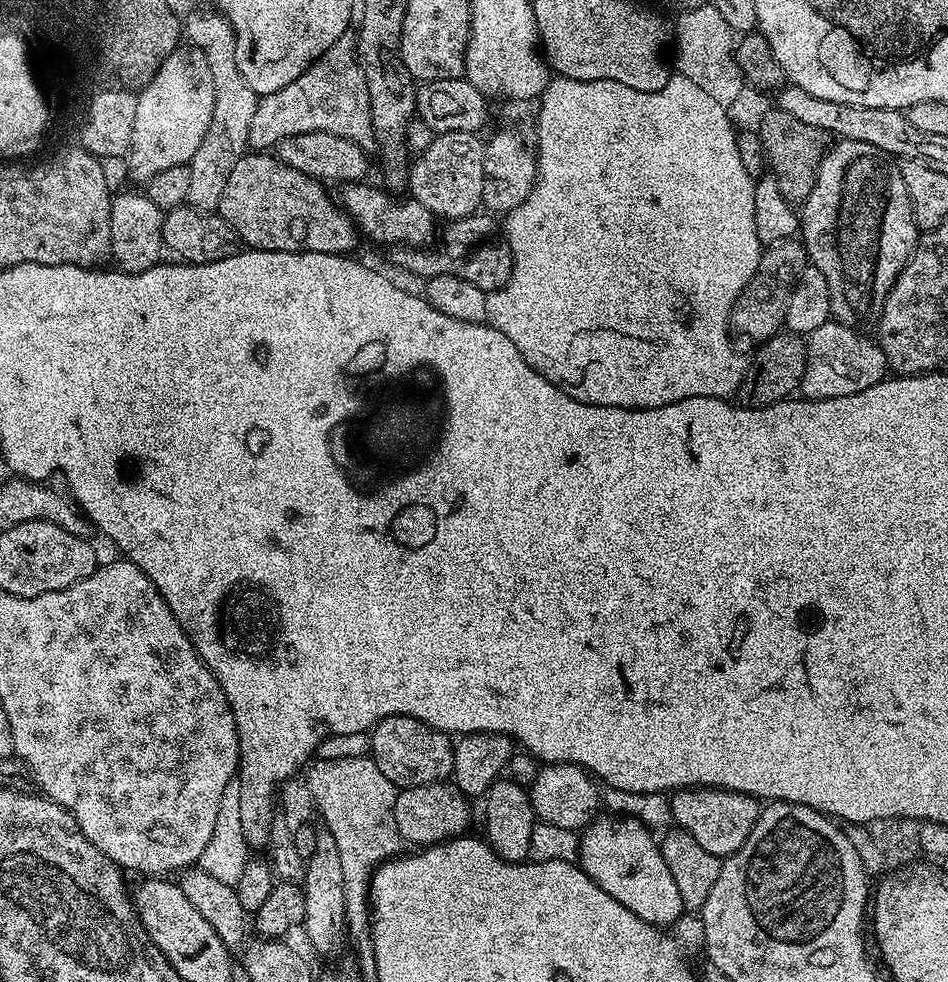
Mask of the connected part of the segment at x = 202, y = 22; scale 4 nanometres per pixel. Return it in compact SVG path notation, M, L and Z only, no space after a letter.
M218 10L212 12L192 12L182 24L182 32L191 47L202 50L206 54L206 63L210 65L210 78L214 78L214 114L210 114L210 126L206 126L206 138L198 142L198 150L194 150L187 166L190 170L190 194L187 207L197 208L200 212L215 213L220 207L222 190L226 190L226 178L230 178L230 170L234 170L236 163L249 151L248 135L250 134L250 121L254 118L256 101L258 99L254 90L246 86L246 78L242 78L242 70L238 70L236 57L236 35L230 22Z

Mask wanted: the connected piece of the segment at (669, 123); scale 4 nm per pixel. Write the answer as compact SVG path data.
M679 74L671 76L666 82L666 86L662 86L662 90L654 90L653 92L634 90L630 86L622 86L622 82L614 82L613 80L575 80L565 76L556 76L549 79L547 88L538 98L539 104L540 113L536 116L536 140L534 136L534 144L538 149L536 157L537 181L532 187L532 193L526 198L526 202L503 217L502 236L508 248L512 251L512 273L499 290L488 293L486 298L487 323L491 324L493 328L502 330L502 334L506 334L506 338L510 338L510 342L514 342L514 346L518 348L518 354L522 354L522 358L535 372L542 374L542 378L546 378L554 386L558 386L563 392L570 394L570 398L574 398L578 402L586 402L603 408L633 409L662 408L665 404L682 402L686 398L694 398L695 396L735 397L739 393L740 383L744 377L746 356L743 356L732 345L732 340L728 337L728 328L730 329L732 308L736 305L736 299L743 296L744 287L750 282L754 270L758 270L762 245L758 234L754 230L754 178L748 173L746 166L742 166L742 158L738 158L738 150L736 149L738 132L737 129L732 129L732 120L728 117L728 114L730 114L729 109L718 102L714 102L710 95L706 94L697 83L690 82L689 78Z

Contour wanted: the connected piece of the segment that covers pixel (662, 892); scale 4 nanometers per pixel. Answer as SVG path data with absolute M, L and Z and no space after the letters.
M597 815L579 833L580 867L610 898L622 902L638 918L657 926L677 923L685 915L682 894L678 894L678 886L670 874L670 866L666 866L666 858L662 858L653 829L630 815L605 815Z

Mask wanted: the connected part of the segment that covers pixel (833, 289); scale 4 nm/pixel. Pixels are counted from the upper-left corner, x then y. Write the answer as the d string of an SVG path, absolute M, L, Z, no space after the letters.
M837 139L824 153L816 171L814 190L804 200L799 217L799 235L811 267L822 270L826 286L830 286L832 319L857 330L868 330L871 324L873 327L882 314L886 294L890 294L898 274L911 258L918 239L906 182L902 182L893 157L878 150L878 146L870 146L870 142Z

